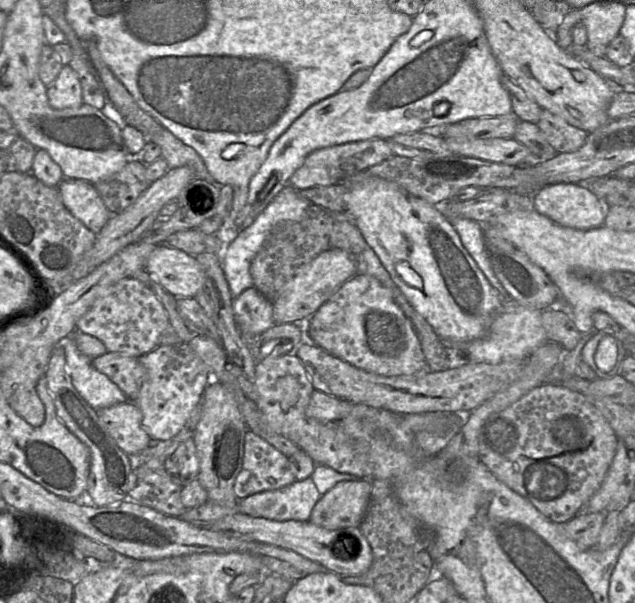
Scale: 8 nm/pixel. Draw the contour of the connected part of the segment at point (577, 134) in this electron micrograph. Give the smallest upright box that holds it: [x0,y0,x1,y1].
[536,109,588,153]

